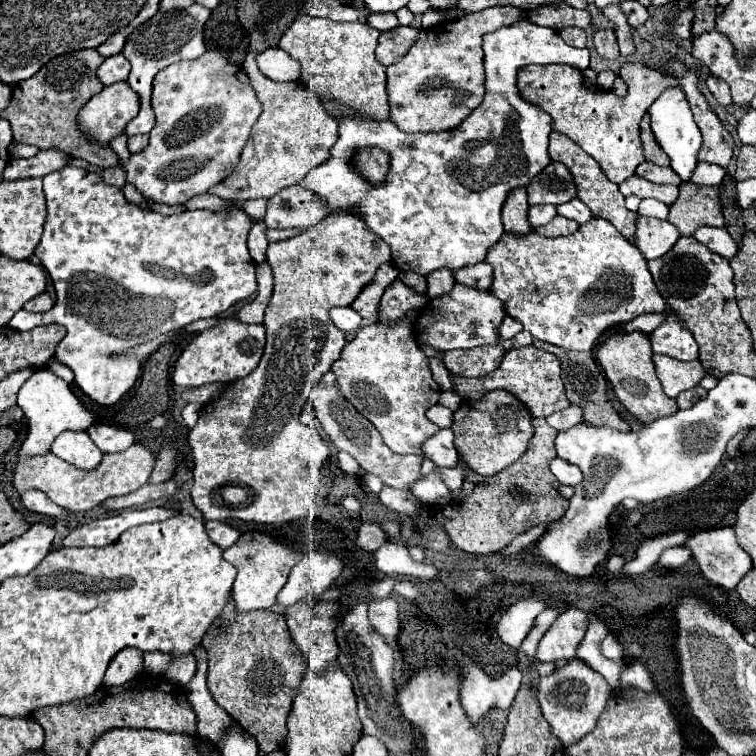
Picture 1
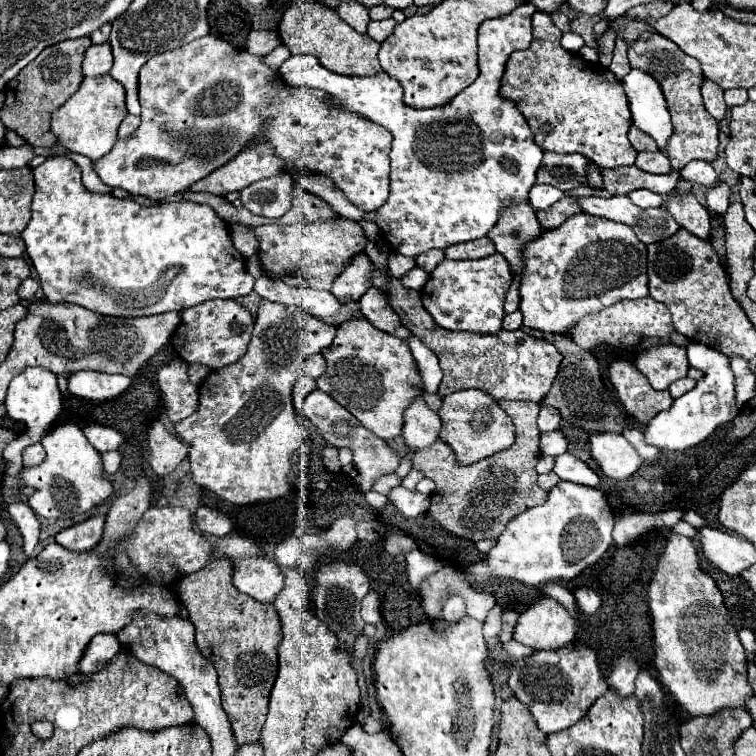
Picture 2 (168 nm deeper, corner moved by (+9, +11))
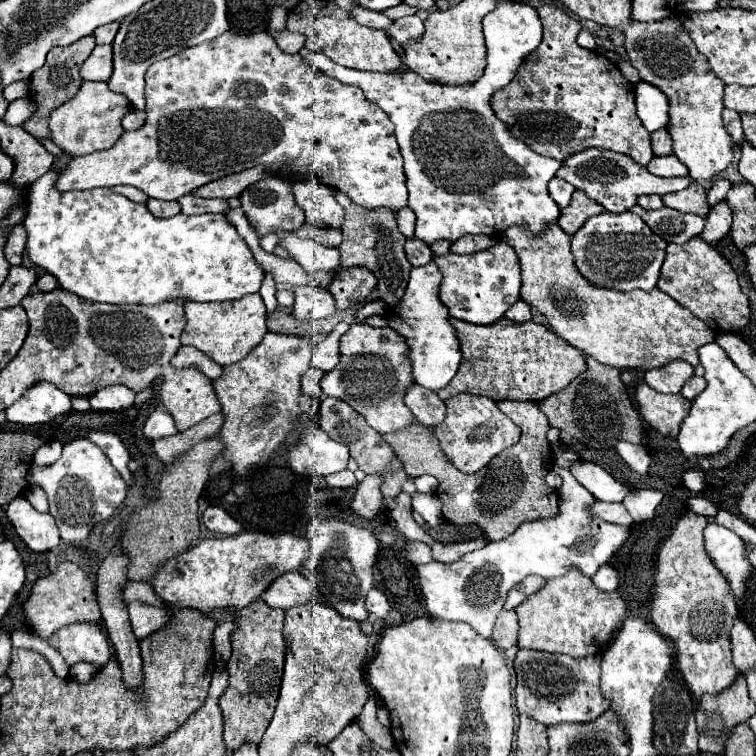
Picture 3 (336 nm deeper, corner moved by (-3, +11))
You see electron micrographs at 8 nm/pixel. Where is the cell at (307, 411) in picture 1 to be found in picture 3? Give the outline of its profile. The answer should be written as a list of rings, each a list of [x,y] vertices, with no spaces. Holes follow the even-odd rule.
[[[310,368],[302,378],[302,392],[316,398],[316,400],[322,400],[324,398],[324,392],[320,386],[322,376],[324,376],[324,372],[320,372],[320,368]]]

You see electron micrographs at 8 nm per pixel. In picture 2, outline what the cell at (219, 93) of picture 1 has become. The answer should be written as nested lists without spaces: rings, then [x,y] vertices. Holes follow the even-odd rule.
[[[208,34],[204,38],[190,42],[190,44],[184,44],[182,48],[152,56],[140,70],[138,90],[140,90],[140,104],[142,104],[142,124],[138,126],[138,130],[130,138],[116,140],[114,148],[106,156],[102,156],[100,160],[94,160],[96,174],[100,176],[100,180],[104,184],[108,184],[112,188],[122,188],[128,194],[144,196],[150,200],[166,200],[168,196],[172,196],[176,192],[188,190],[194,182],[208,176],[210,172],[214,172],[216,168],[220,168],[222,164],[226,164],[234,156],[238,156],[246,146],[260,140],[260,142],[268,142],[274,148],[274,154],[284,160],[286,172],[316,172],[320,176],[330,178],[334,182],[334,186],[340,188],[342,194],[362,212],[374,212],[376,208],[380,208],[384,204],[384,200],[388,200],[388,184],[390,184],[390,158],[388,158],[388,154],[390,154],[392,134],[386,128],[380,128],[376,122],[368,120],[366,116],[360,116],[356,112],[348,112],[346,108],[336,108],[336,104],[328,104],[328,96],[324,96],[324,92],[318,92],[318,88],[292,88],[292,84],[284,84],[280,80],[278,72],[274,68],[270,68],[268,64],[264,64],[264,56],[254,56],[254,54],[236,50],[226,40]]]

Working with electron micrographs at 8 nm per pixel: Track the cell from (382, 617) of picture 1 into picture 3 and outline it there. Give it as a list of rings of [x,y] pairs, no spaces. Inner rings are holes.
[[[372,588],[372,590],[368,592],[368,596],[366,596],[366,610],[368,610],[370,614],[374,614],[378,620],[384,620],[384,618],[388,616],[388,612],[390,612],[390,602],[388,602],[388,598],[384,596],[382,590]]]

